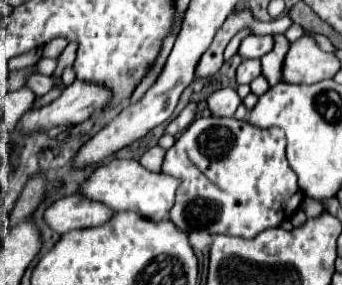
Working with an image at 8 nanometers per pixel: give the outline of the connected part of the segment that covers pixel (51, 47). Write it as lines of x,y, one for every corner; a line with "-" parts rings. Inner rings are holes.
55,37
55,39
51,39
47,45
45,45
45,49
43,49
43,57
57,57
57,55
61,55
61,51
67,47
67,39
63,39
63,37

